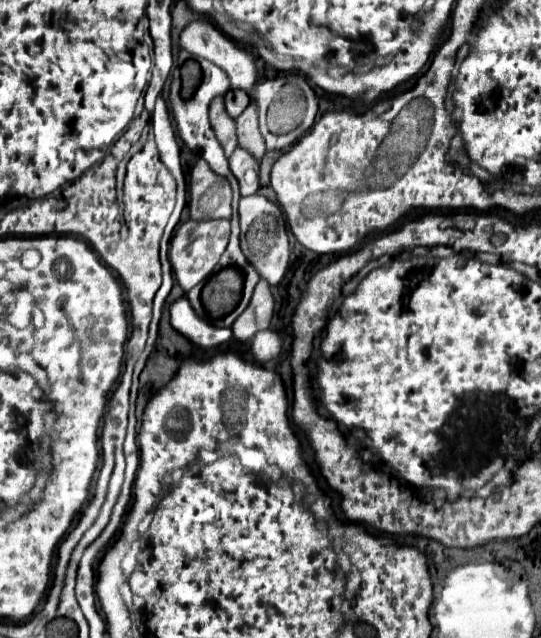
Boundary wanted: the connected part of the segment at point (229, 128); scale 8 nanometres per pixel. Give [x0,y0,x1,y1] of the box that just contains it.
[210,97,236,157]

